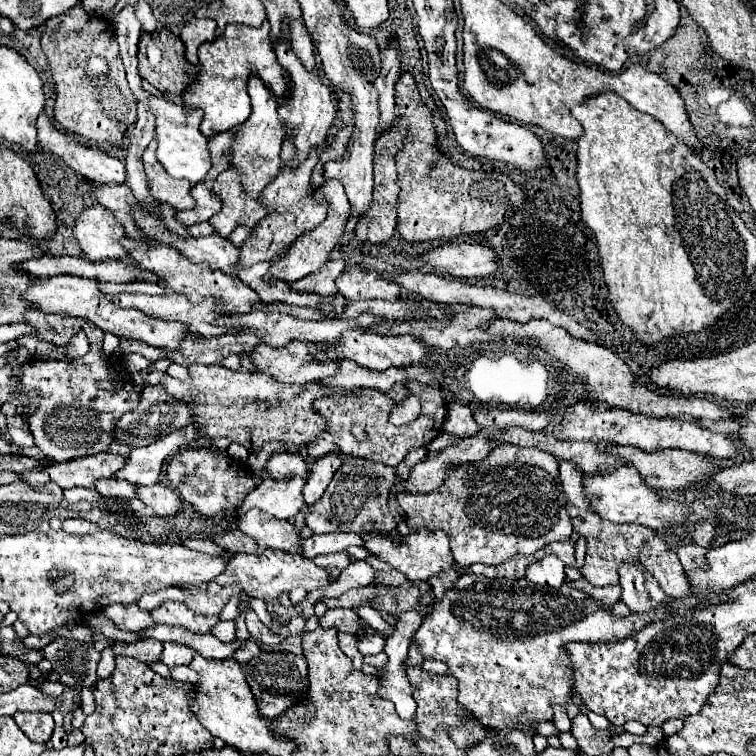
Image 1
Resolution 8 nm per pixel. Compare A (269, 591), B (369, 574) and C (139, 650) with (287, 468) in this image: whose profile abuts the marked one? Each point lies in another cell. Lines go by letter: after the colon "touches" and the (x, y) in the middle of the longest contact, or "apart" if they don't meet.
A: apart
B: apart
C: apart

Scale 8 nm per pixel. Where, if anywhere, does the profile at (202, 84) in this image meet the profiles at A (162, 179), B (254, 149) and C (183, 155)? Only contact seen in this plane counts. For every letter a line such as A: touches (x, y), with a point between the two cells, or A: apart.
A: apart
B: touches (249, 95)
C: touches (201, 119)

